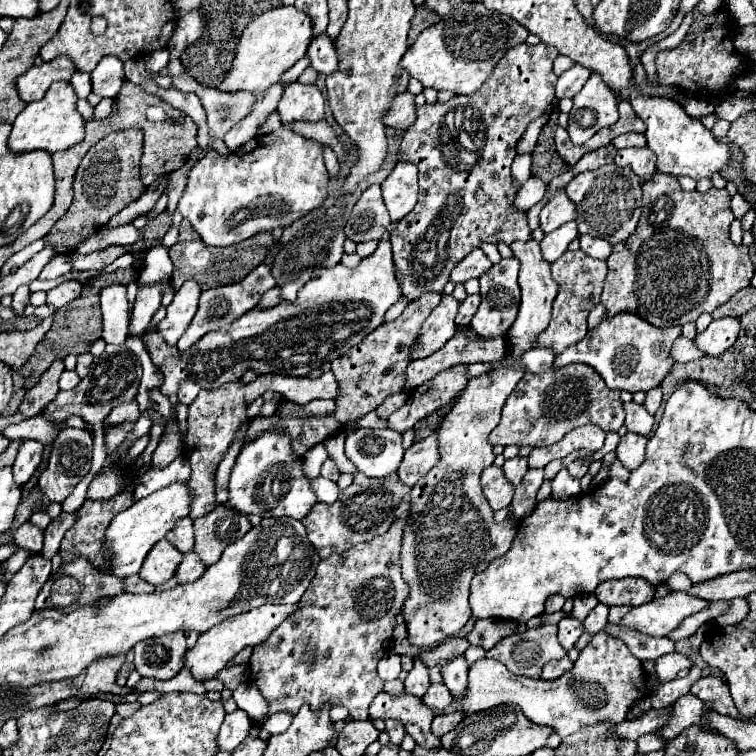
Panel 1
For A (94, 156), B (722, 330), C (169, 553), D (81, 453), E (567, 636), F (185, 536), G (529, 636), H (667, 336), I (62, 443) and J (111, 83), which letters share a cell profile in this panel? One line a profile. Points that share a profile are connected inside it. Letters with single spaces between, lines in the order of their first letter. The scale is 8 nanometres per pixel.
A
B
C
D I
E
F
G
H
J

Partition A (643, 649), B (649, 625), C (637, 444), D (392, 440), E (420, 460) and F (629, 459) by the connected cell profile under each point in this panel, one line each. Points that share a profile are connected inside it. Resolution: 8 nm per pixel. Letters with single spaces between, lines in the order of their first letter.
A
B
C F
D
E

